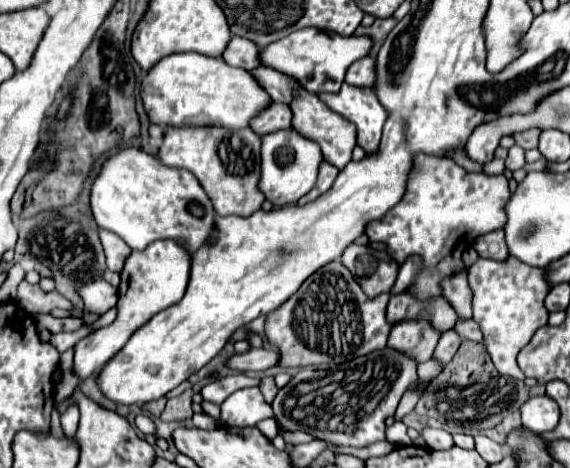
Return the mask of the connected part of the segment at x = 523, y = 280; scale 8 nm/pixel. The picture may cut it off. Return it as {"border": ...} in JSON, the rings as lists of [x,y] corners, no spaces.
{"border":[[[508,256],[506,260],[486,260],[480,258],[470,268],[470,288],[474,292],[474,320],[482,328],[484,346],[496,366],[496,370],[504,376],[524,380],[522,370],[516,364],[516,356],[522,346],[534,336],[534,332],[548,322],[548,310],[544,306],[544,298],[550,292],[550,282],[546,278],[546,268],[526,266],[518,262],[518,258]]]}

